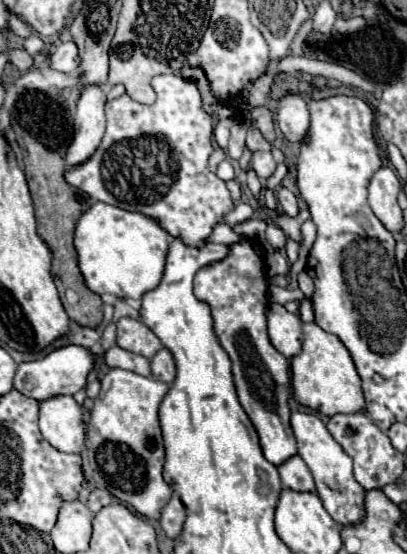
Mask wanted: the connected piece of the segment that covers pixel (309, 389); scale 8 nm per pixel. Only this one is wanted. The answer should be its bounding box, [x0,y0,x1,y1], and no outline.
[291,322,365,414]

